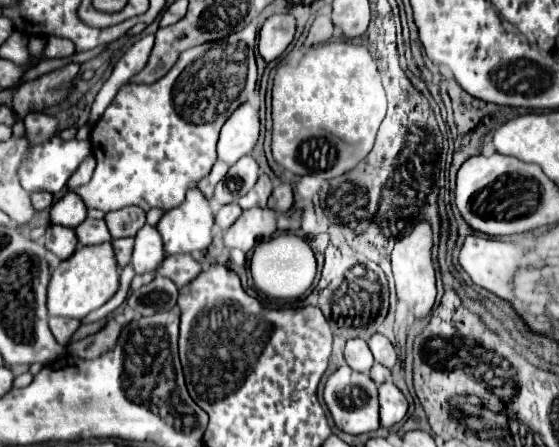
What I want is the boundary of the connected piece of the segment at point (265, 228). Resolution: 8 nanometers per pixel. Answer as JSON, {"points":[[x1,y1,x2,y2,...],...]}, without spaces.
{"points":[[250,208,224,232,222,242,226,248,252,250,256,242,268,240,276,232,276,214,270,208]]}

